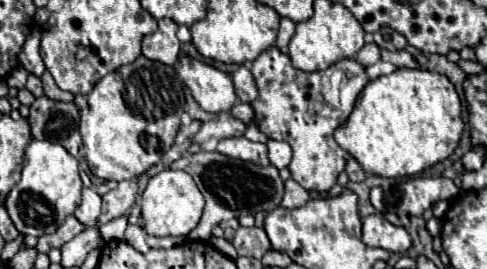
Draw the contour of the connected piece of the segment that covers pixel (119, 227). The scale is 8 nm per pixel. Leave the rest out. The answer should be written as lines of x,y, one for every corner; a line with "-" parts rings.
118,217
118,219
114,219
114,221
110,221
110,223
106,223
106,225
102,225
100,227
100,235
104,237
104,241
108,243
108,241
114,241
114,239
122,239
124,237
124,231
126,231
126,217

